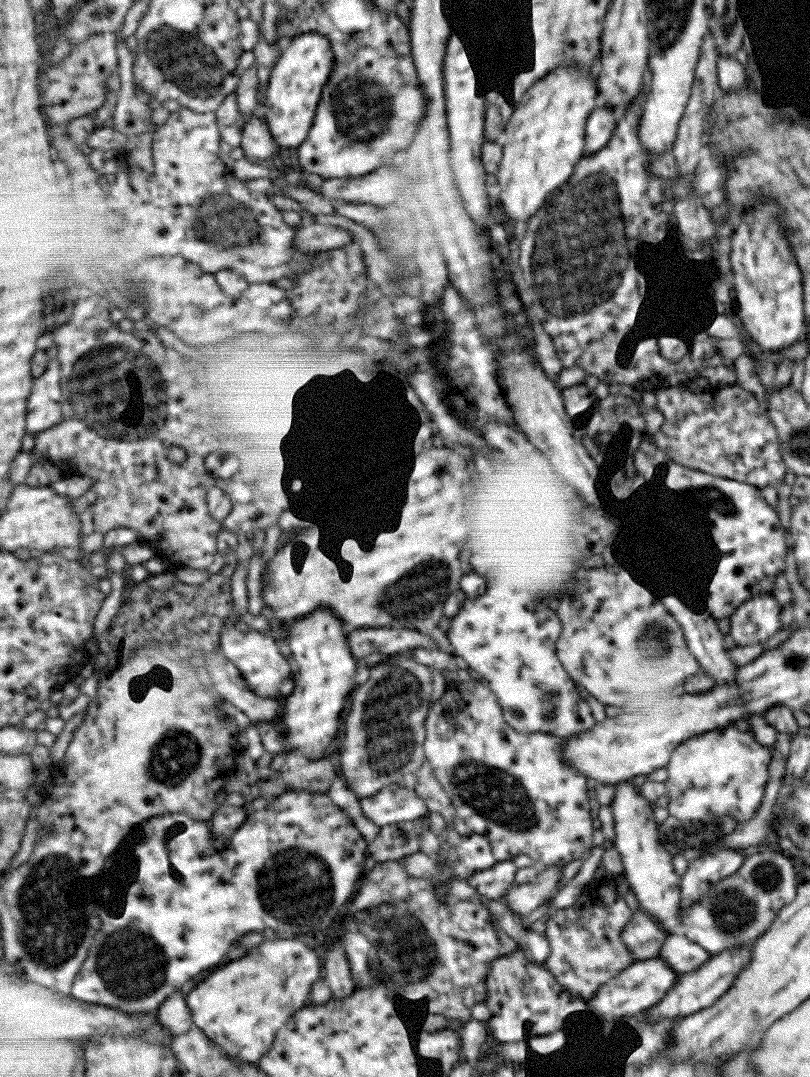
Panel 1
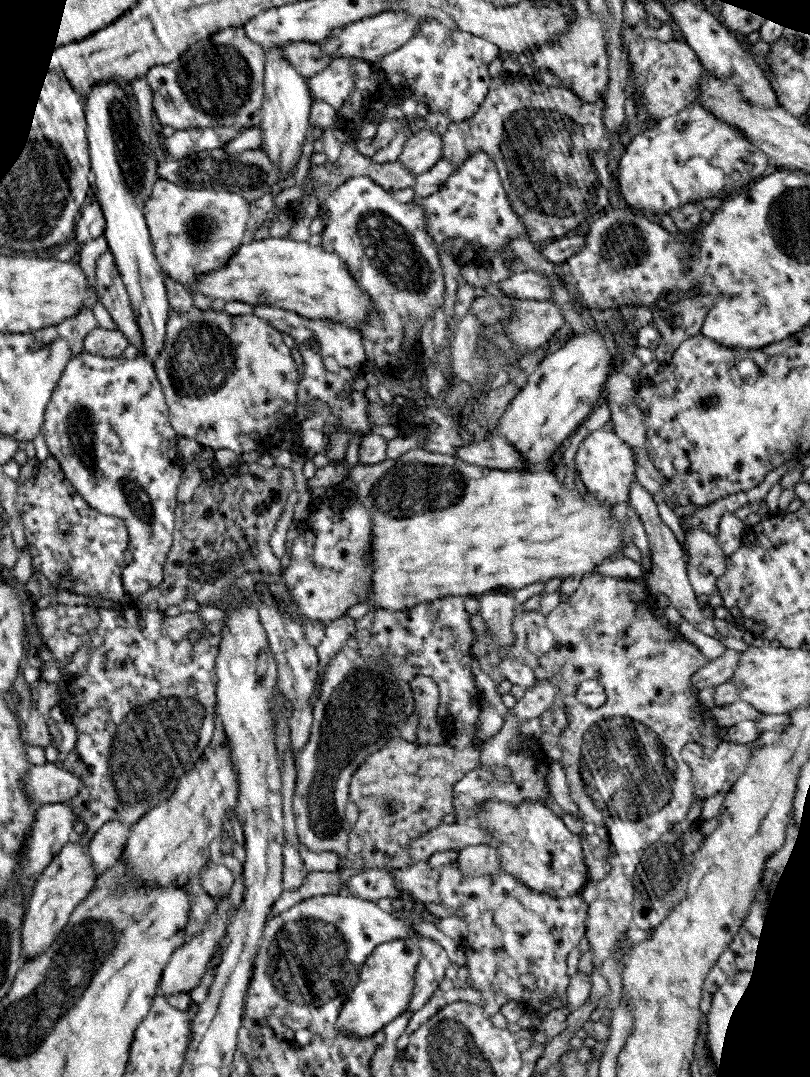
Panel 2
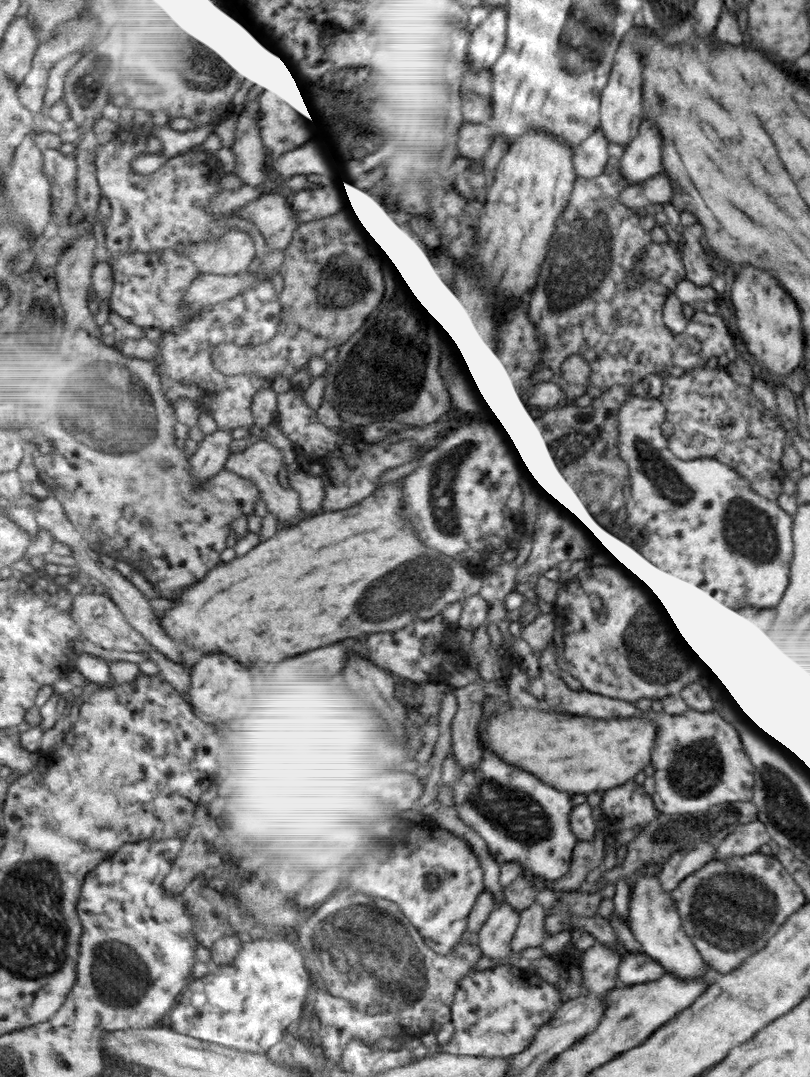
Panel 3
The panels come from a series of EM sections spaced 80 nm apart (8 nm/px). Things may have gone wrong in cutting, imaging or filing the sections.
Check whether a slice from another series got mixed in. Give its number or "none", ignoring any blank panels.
none

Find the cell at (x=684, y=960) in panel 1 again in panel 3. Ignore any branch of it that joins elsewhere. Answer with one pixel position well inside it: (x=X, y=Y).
(x=634, y=968)

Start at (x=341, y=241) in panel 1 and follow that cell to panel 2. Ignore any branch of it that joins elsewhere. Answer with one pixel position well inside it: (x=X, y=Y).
(x=455, y=835)

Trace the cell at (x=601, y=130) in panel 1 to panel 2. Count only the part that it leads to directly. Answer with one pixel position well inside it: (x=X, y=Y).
(x=108, y=845)

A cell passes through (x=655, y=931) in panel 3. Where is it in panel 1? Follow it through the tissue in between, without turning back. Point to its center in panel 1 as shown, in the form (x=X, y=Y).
(x=647, y=866)

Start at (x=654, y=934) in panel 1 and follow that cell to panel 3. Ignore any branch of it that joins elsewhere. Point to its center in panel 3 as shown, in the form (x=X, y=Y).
(x=600, y=963)

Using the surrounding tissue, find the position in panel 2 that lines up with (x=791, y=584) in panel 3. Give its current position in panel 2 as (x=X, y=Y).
(x=65, y=364)

